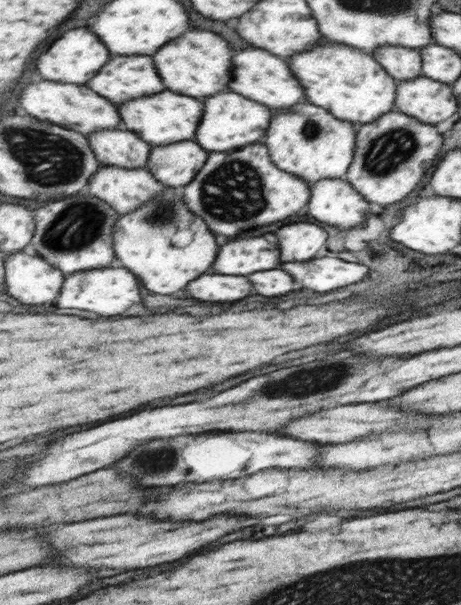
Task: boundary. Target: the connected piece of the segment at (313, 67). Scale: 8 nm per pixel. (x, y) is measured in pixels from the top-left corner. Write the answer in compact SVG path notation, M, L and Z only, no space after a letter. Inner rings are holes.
M323 37L315 47L305 53L297 53L289 61L291 69L295 69L295 77L307 85L306 101L323 109L331 109L330 112L341 121L349 121L356 126L371 123L389 113L393 103L396 103L396 79L383 69L372 54L361 49L337 45Z

